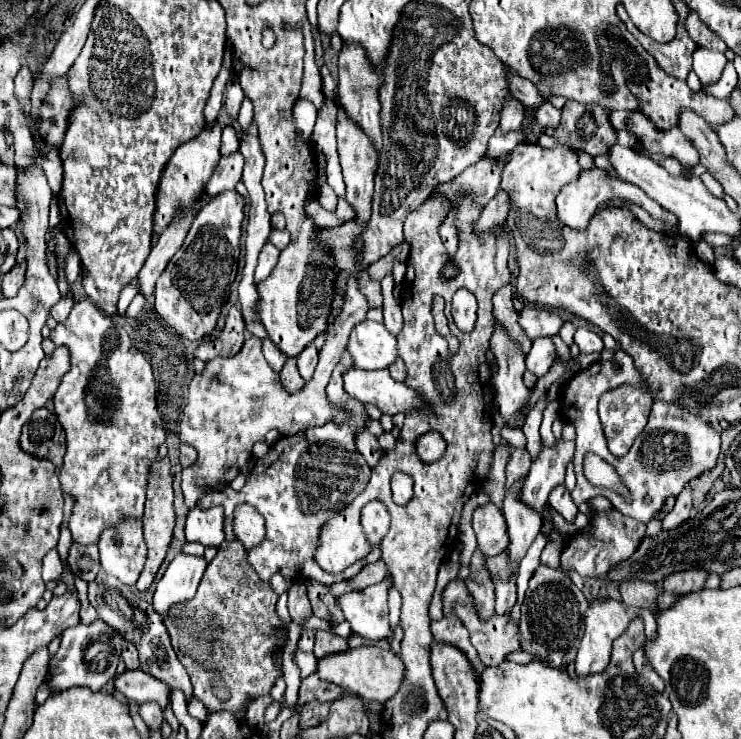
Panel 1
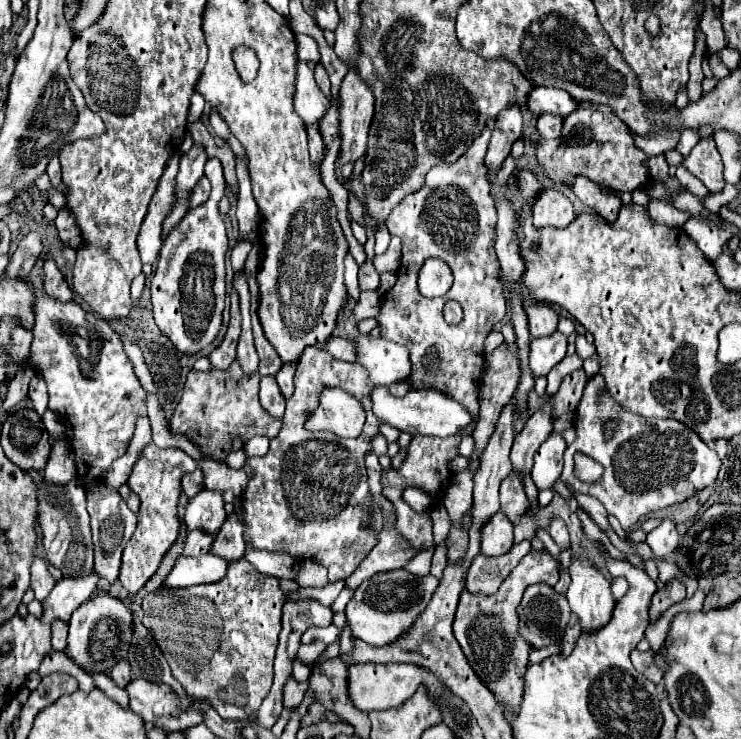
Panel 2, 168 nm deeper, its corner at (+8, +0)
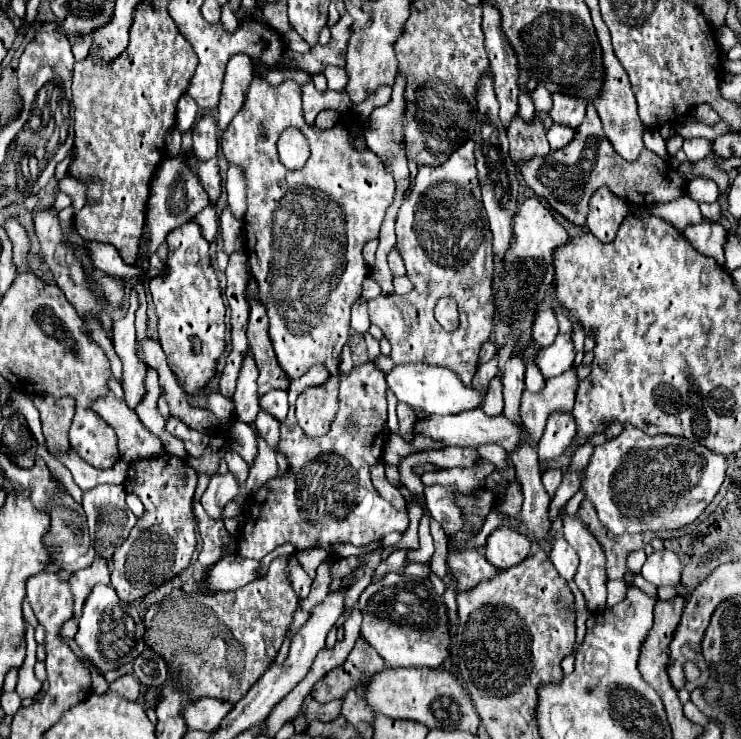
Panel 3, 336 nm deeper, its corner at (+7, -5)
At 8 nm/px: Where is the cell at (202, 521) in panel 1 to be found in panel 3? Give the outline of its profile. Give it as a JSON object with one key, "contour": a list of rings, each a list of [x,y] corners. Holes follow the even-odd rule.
{"contour":[[[214,474],[210,478],[210,484],[206,488],[206,492],[202,494],[202,506],[208,512],[208,516],[212,518],[220,518],[222,508],[226,506],[226,502],[234,500],[238,494],[238,482],[234,478],[234,474]]]}

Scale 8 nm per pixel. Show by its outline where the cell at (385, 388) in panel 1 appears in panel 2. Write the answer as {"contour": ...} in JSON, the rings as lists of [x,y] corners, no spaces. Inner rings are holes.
{"contour":[[[377,385],[375,391],[371,391],[371,403],[375,415],[391,425],[397,427],[399,431],[407,431],[409,435],[435,435],[435,437],[449,437],[463,429],[469,421],[471,415],[463,405],[453,401],[451,397],[433,391],[433,389],[419,389],[419,391],[409,391],[405,397],[395,397],[389,393],[387,387]]]}

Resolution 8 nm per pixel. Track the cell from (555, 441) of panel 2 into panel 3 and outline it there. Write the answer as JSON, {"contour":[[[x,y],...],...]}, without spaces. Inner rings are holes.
{"contour":[[[552,412],[552,416],[548,416],[544,434],[536,446],[540,462],[548,462],[564,454],[574,434],[576,434],[576,424],[572,412]]]}

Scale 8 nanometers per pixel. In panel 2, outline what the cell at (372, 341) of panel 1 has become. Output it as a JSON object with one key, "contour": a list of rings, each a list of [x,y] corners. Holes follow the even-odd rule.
{"contour":[[[359,335],[355,339],[357,363],[367,369],[371,383],[389,385],[393,381],[405,381],[411,371],[409,351],[383,337]]]}

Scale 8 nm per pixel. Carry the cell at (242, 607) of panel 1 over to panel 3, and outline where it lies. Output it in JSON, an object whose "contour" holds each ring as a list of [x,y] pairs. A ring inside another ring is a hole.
{"contour":[[[280,556],[270,564],[268,574],[262,580],[254,580],[252,584],[238,588],[234,592],[216,592],[214,596],[204,596],[196,590],[186,592],[186,586],[172,590],[170,596],[164,596],[162,602],[152,604],[146,610],[144,638],[146,644],[168,662],[168,666],[180,672],[178,674],[180,690],[198,698],[210,696],[216,700],[236,704],[272,664],[288,632],[288,624],[292,624],[292,612],[296,612],[296,608],[298,596],[290,586],[288,556]]]}

